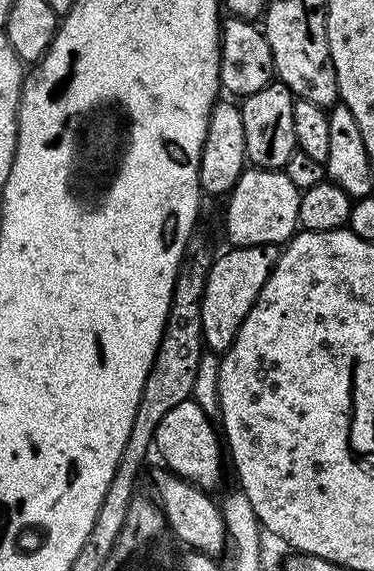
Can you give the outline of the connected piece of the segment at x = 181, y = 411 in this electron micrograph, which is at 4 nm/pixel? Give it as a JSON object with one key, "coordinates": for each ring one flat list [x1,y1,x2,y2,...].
{"coordinates":[[191,399,178,403,178,407,166,411,166,415,162,415,162,423,158,423,154,449,155,452,160,452,161,459,168,464,165,466,177,477,199,485,205,491,212,491,224,473,224,465,226,469,225,458,224,461,220,458,220,449,222,453,221,434,214,424,213,418,208,417,198,402]]}

